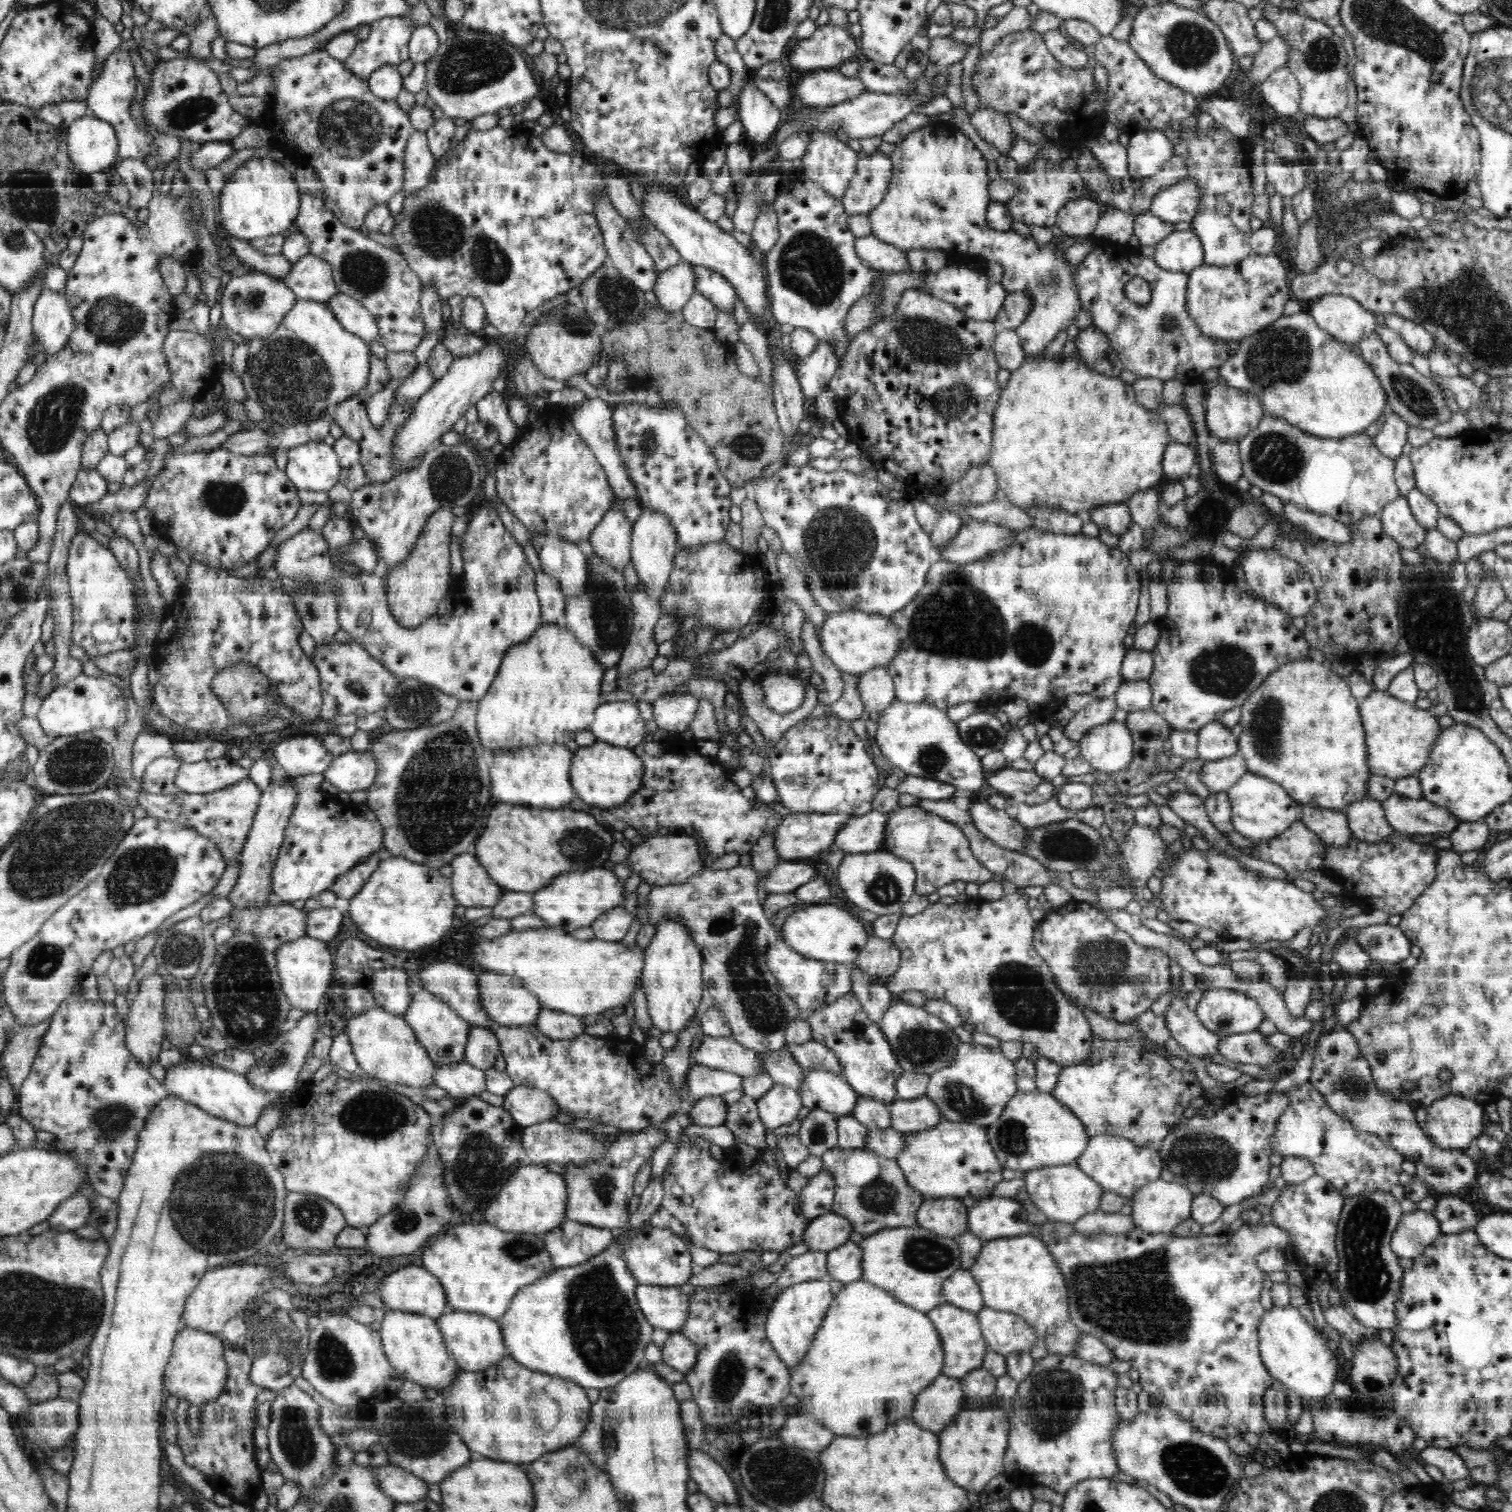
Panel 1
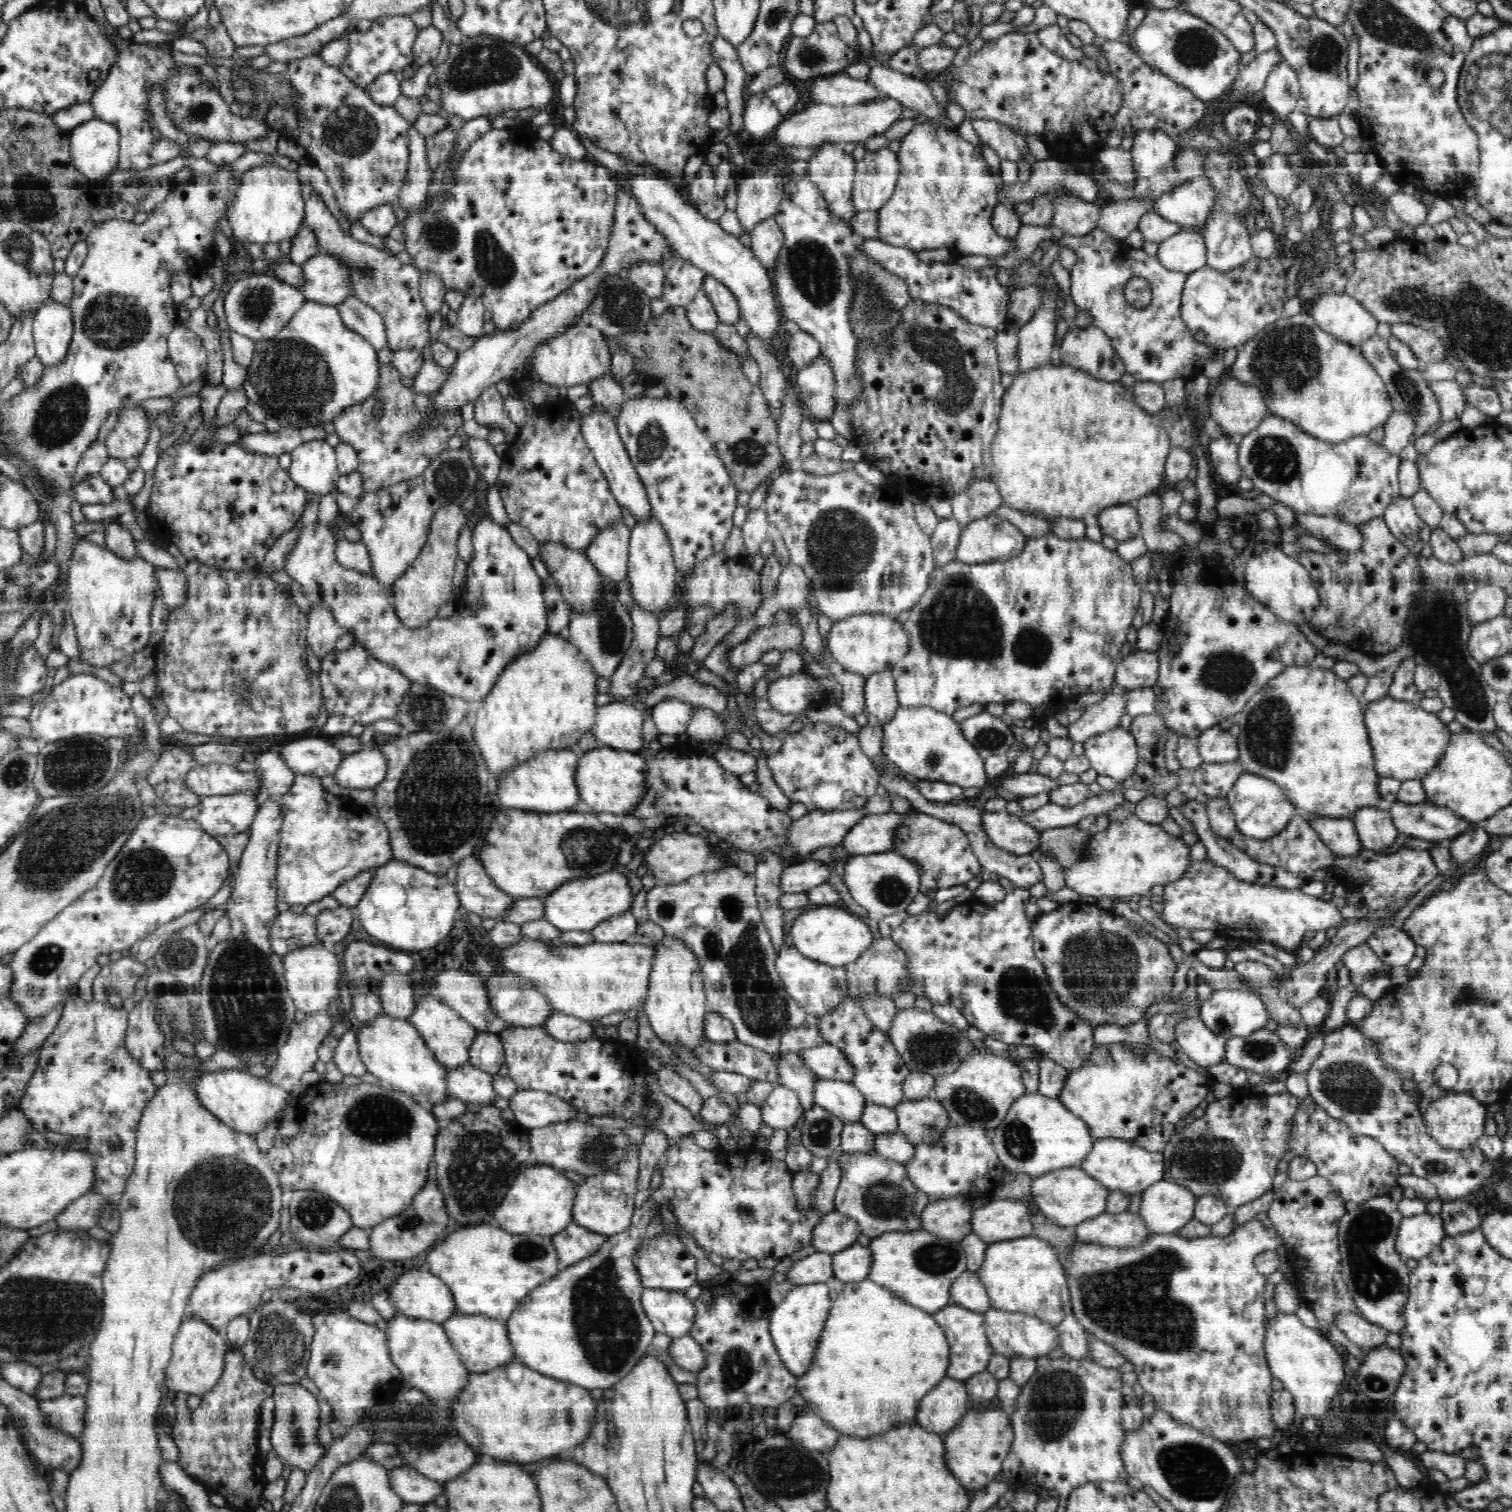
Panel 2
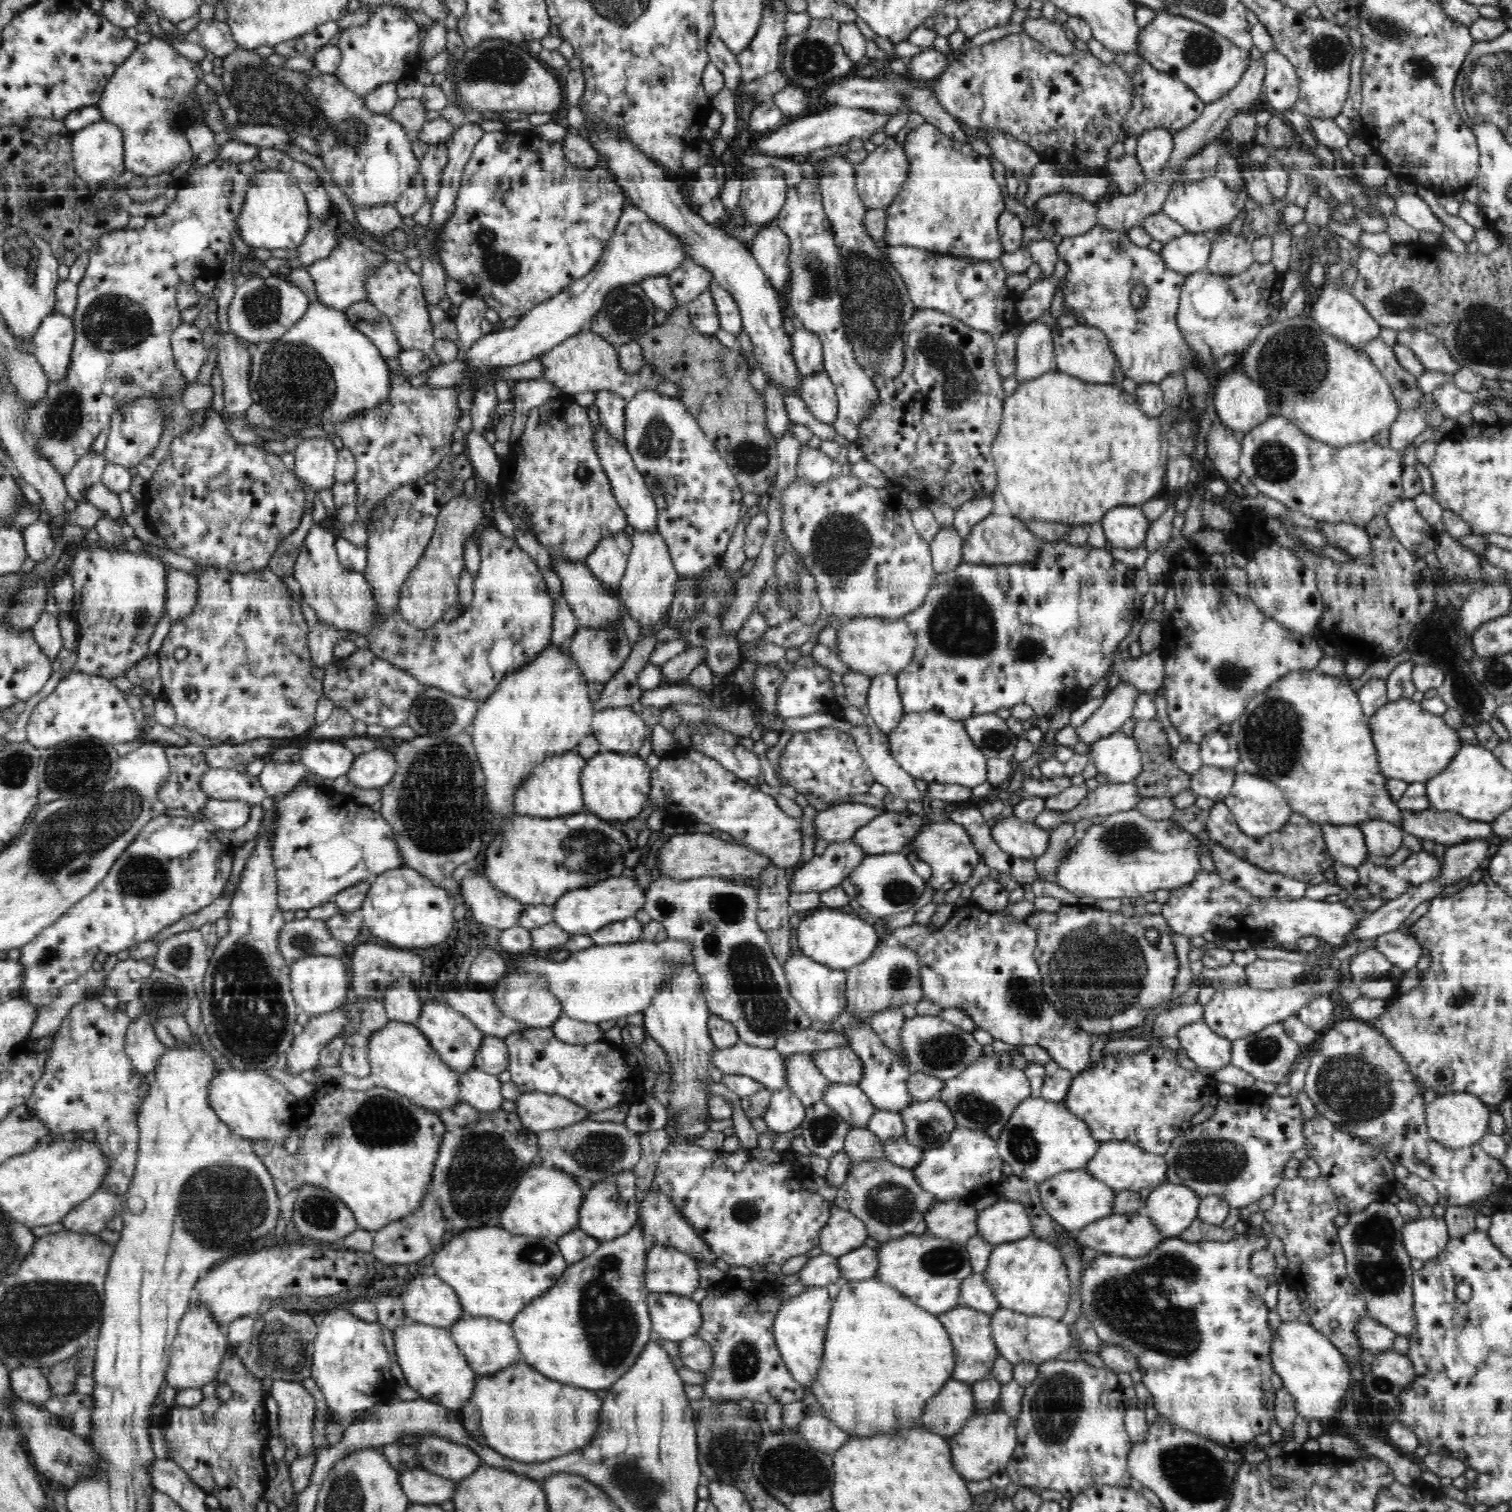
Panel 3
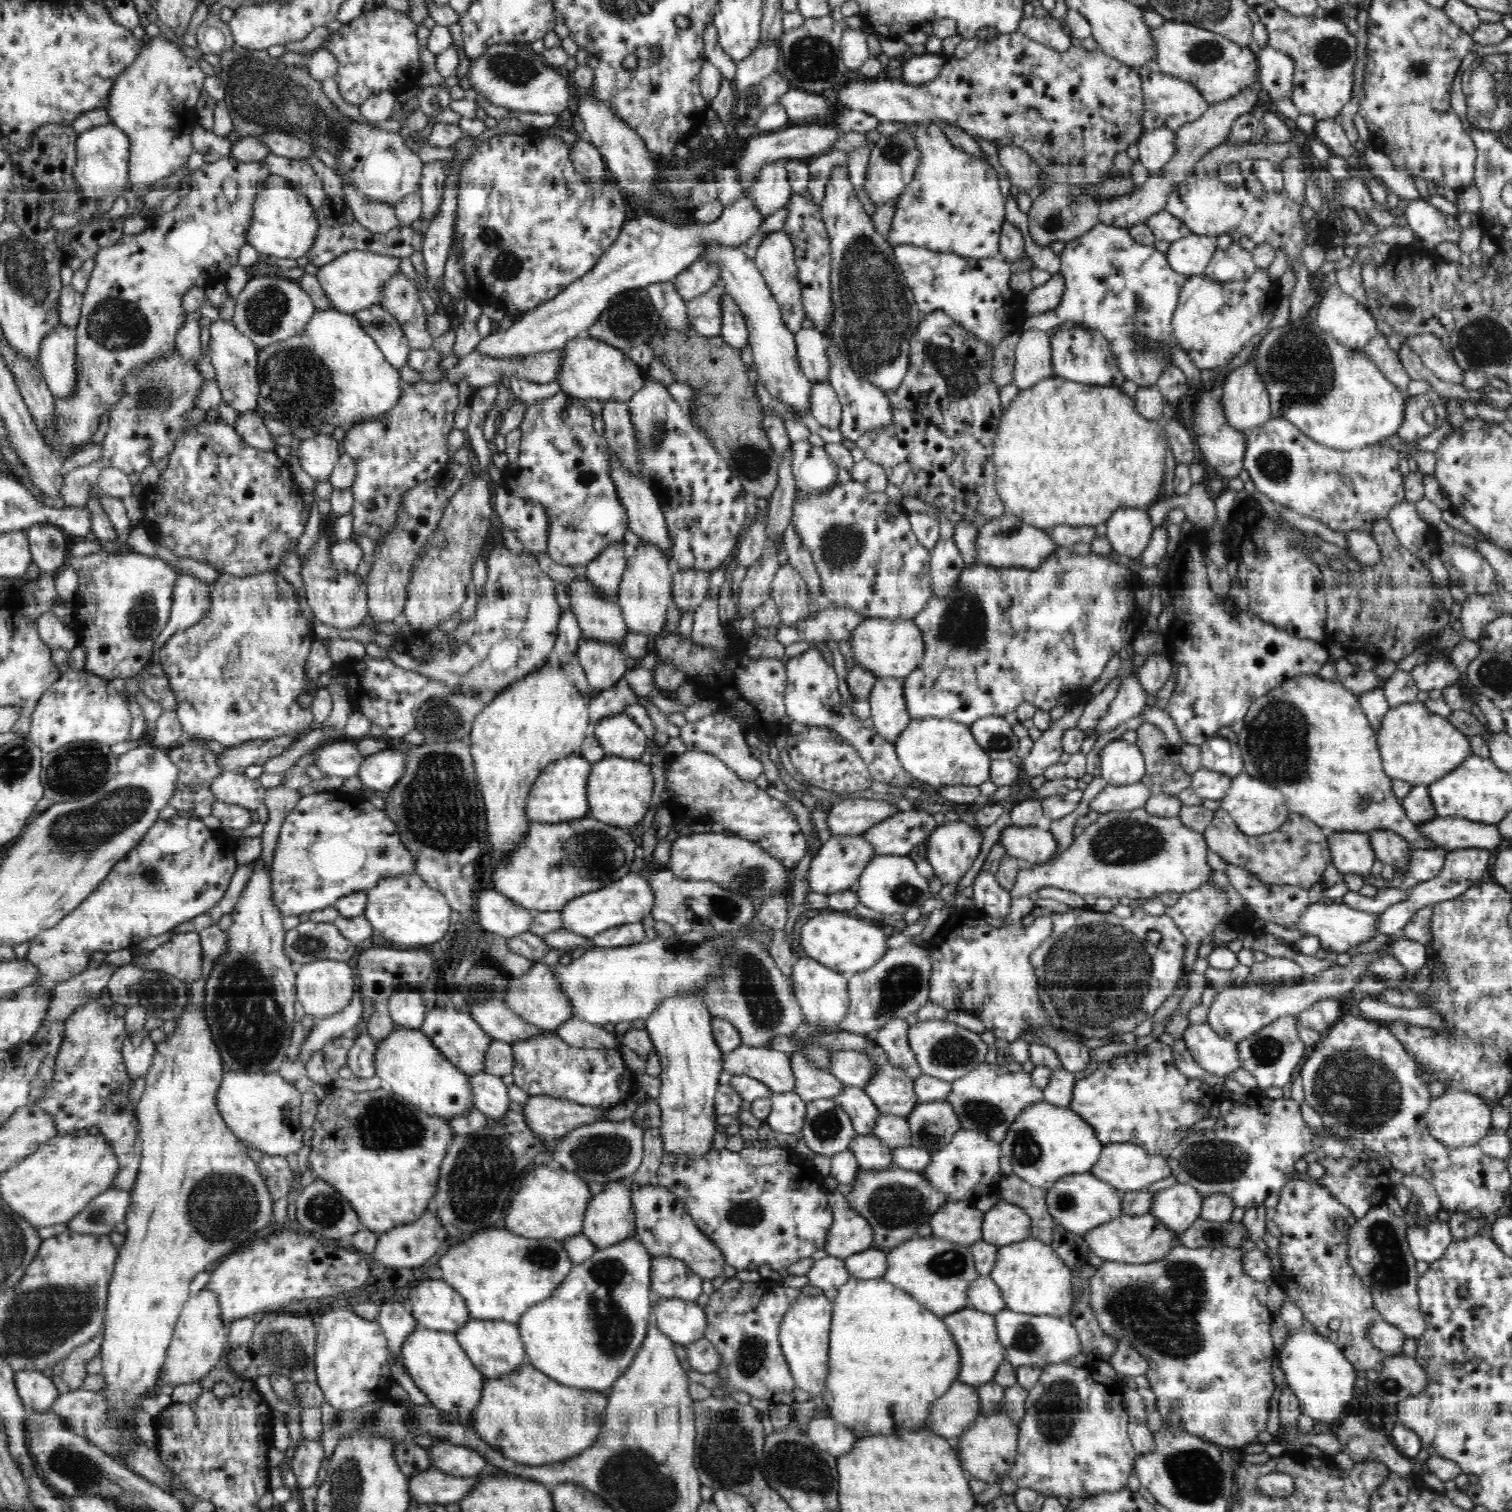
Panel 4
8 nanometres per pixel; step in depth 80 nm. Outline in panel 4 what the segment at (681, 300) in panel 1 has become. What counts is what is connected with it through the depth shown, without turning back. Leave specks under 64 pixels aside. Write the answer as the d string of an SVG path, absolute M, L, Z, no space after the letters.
M700 258L680 272L672 281L678 295L684 301L690 301L696 296L708 292L708 289L718 280L719 268L715 264Z

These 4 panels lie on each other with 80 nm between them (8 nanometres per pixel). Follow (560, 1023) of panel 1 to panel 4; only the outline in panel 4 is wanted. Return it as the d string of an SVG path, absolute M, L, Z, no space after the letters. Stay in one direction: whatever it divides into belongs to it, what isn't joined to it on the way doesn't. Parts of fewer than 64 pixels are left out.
M572 1017L556 1029L557 1035L576 1048L618 1049L620 1036L607 1032L602 1025L592 1024Z

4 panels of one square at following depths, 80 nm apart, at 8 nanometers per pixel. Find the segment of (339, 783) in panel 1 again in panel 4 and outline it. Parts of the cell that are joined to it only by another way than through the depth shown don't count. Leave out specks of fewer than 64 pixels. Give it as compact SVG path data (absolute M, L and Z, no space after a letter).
M392 747L363 758L357 775L366 790L387 792L402 778L405 754Z

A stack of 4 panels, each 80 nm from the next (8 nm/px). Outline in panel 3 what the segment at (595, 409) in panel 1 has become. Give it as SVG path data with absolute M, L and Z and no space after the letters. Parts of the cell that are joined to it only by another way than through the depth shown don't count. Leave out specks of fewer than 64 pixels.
M602 422L593 432L593 441L594 451L599 456L603 471L609 478L612 494L615 496L620 508L624 509L628 524L631 524L634 530L642 532L658 531L658 513L654 497L649 491L644 477L638 472L636 465L633 463L633 458L628 453L628 450L610 435L610 431L602 425Z

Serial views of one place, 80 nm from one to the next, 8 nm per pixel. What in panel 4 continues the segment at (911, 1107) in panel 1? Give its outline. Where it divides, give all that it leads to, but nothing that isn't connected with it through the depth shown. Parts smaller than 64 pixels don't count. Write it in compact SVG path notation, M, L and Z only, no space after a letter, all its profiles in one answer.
M944 1101L920 1103L907 1116L912 1146L924 1148L931 1154L952 1142L954 1134L962 1130L953 1106Z

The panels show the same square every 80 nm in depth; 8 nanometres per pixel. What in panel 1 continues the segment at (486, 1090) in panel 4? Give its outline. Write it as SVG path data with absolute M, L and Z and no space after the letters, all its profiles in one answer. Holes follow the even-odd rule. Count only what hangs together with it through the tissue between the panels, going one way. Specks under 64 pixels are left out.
M466 1061L437 1066L433 1084L448 1091L448 1096L471 1095L476 1098L486 1090L485 1071ZM477 1094L477 1095L473 1095Z

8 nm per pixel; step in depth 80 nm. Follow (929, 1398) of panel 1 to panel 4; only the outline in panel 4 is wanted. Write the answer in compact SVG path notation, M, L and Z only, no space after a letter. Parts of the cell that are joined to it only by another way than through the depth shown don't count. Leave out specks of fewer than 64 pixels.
M956 1381L942 1398L932 1402L925 1426L934 1434L953 1442L980 1414L977 1387Z

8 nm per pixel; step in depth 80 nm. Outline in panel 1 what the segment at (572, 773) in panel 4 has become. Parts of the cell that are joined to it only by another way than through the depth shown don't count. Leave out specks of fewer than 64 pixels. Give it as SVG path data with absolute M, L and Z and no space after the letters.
M544 743L494 753L490 767L492 794L500 803L548 809L568 808L567 804L574 798L569 776L572 757L573 752L566 745Z

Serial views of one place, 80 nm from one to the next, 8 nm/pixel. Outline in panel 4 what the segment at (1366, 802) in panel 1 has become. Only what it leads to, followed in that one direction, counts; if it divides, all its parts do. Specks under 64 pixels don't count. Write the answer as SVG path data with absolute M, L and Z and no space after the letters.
M1388 829L1368 832L1375 857L1383 864L1392 864L1395 871L1405 873L1410 860L1409 842Z

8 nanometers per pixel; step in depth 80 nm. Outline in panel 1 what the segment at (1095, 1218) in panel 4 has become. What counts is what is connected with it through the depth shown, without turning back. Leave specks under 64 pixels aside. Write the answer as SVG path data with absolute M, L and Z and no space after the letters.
M1060 1164L1060 1166L1046 1166L1022 1173L1026 1183L1026 1191L1032 1200L1031 1207L1043 1212L1048 1219L1075 1223L1085 1214L1098 1211L1104 1190L1091 1176L1084 1173L1077 1165Z

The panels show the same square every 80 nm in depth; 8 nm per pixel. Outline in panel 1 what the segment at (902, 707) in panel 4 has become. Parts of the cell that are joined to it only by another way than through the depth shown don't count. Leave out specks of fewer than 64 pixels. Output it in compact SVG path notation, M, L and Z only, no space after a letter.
M882 666L858 675L858 693L865 711L878 714L882 714L897 698L893 679Z

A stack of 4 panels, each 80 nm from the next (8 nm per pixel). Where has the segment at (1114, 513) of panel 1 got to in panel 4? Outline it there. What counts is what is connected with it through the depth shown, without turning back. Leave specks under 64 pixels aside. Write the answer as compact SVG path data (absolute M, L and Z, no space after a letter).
M1122 507L1105 522L1104 535L1118 555L1138 558L1151 539L1154 525L1145 507Z

